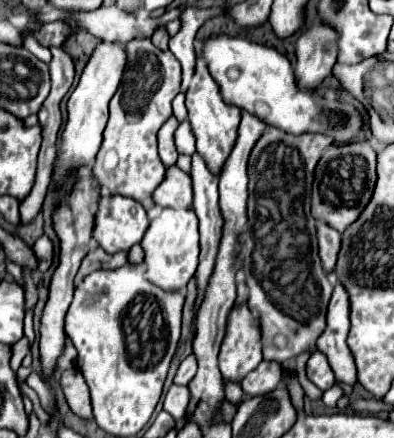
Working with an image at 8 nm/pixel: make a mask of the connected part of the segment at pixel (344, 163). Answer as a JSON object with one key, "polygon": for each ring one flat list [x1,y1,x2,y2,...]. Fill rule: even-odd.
{"polygon":[[354,141,348,145,328,147,314,173,312,185,312,215,326,221,340,233,356,221,362,209,368,205,376,183,376,153,368,141]]}

